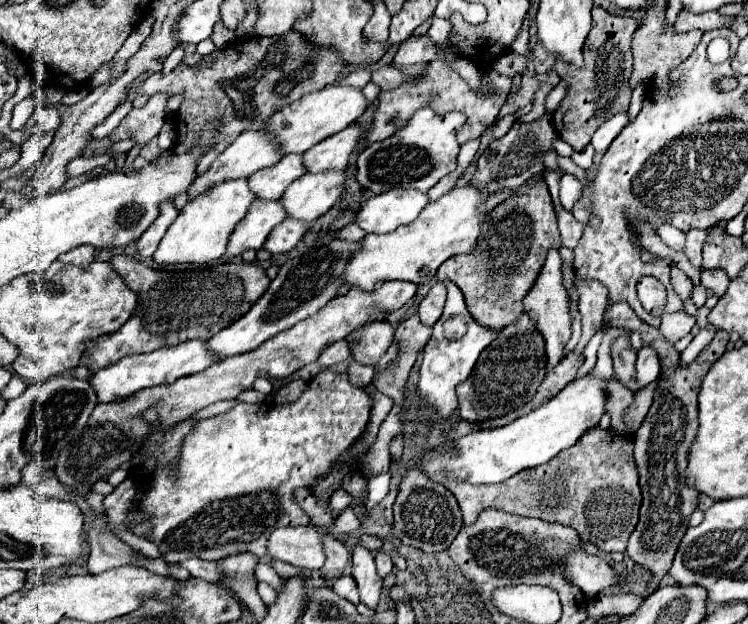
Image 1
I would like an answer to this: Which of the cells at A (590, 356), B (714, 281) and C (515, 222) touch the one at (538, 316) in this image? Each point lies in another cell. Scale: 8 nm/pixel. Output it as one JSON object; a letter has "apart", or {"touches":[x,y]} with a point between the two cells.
{"A":"apart","B":"apart","C":{"touches":[538,277]}}

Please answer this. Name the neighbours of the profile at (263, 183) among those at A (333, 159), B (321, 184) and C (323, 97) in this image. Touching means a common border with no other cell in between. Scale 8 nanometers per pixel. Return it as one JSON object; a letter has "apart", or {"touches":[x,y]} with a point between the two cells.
{"A":{"touches":[303,162]},"B":{"touches":[291,183]},"C":{"touches":[294,152]}}

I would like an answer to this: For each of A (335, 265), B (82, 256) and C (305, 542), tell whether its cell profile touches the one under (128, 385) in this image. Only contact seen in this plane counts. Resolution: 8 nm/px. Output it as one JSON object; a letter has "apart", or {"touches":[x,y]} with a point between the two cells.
{"A":{"touches":[213,350]},"B":"apart","C":"apart"}

